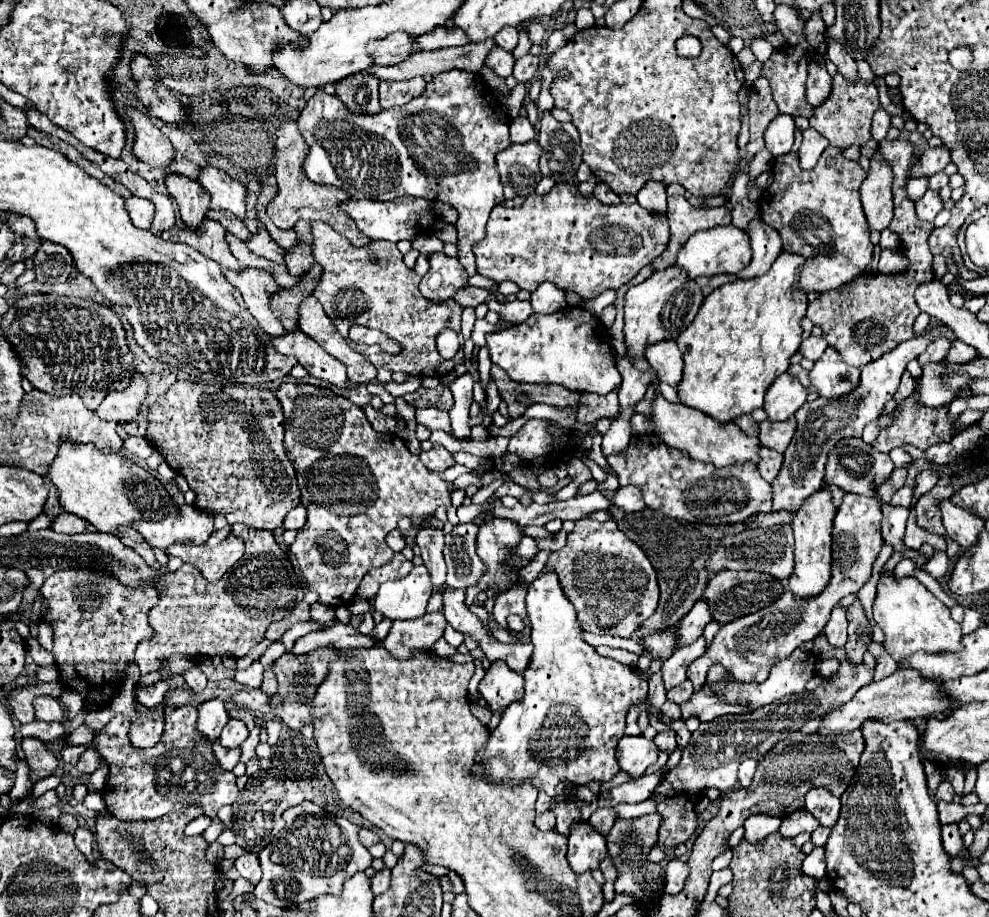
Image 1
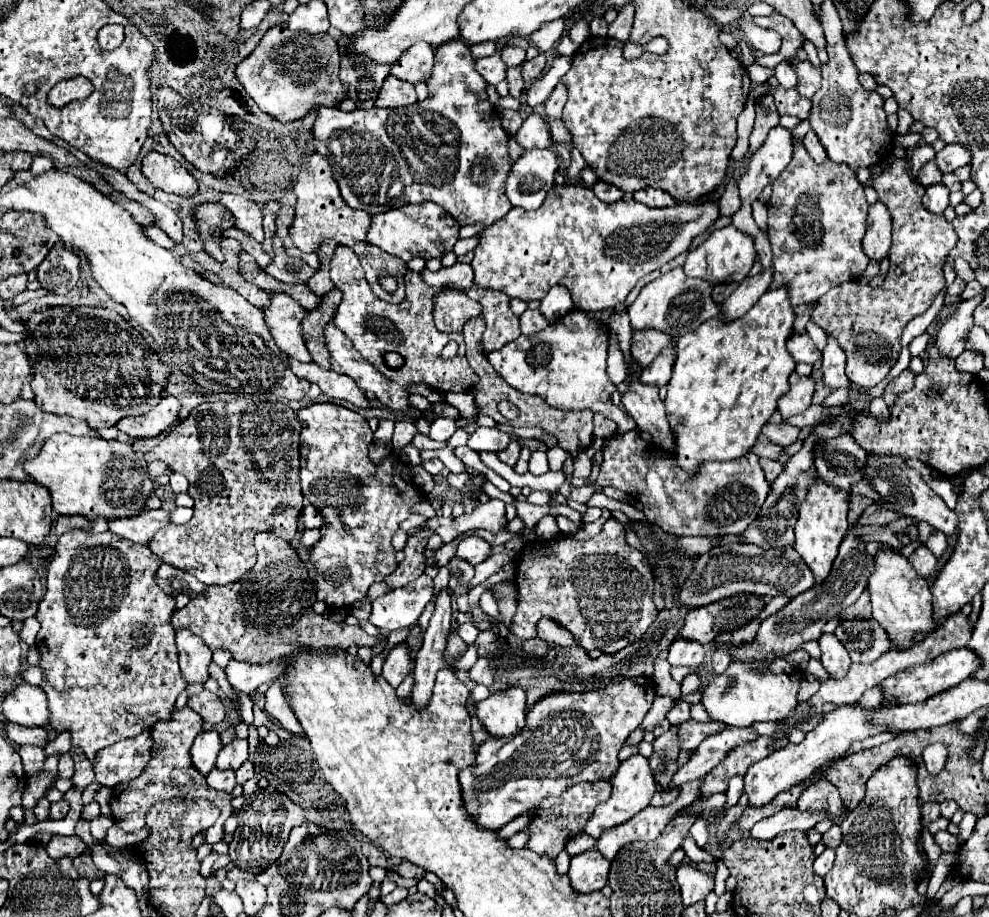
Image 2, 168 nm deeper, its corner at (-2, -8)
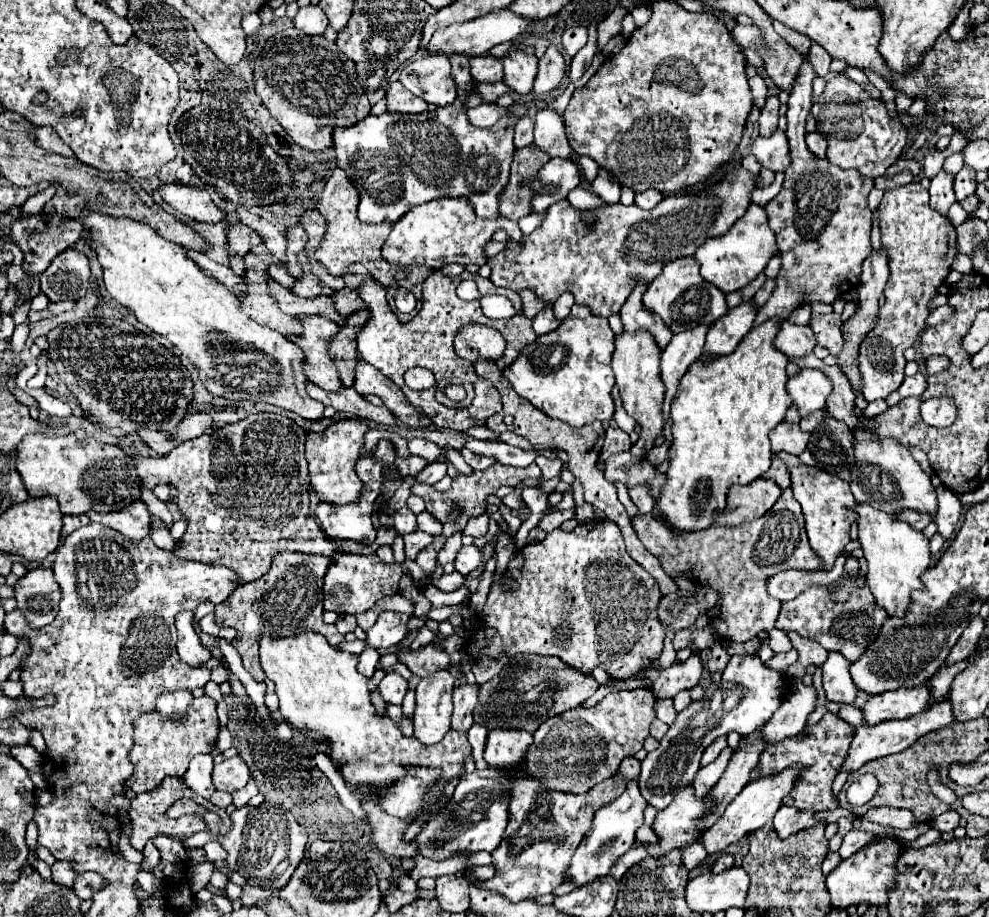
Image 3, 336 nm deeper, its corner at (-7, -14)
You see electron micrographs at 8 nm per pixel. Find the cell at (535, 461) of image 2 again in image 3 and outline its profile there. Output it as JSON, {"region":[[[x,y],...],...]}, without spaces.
{"region":[[[468,439],[466,447],[474,453],[494,457],[502,465],[512,465],[512,467],[518,468],[528,467],[530,463],[534,463],[536,455],[538,455],[534,449],[518,449],[518,447],[512,447],[502,441],[488,443],[488,441],[478,441],[478,439]]]}

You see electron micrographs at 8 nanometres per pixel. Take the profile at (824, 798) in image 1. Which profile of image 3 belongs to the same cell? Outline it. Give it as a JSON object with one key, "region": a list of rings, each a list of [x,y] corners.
{"region":[[[826,713],[816,725],[812,725],[806,733],[798,733],[794,737],[788,737],[780,743],[768,745],[758,761],[758,773],[760,777],[770,777],[776,775],[792,765],[802,765],[806,767],[806,771],[802,775],[798,775],[792,791],[786,795],[786,799],[782,801],[784,805],[794,805],[796,809],[808,809],[812,813],[816,811],[824,811],[824,809],[834,809],[838,807],[838,799],[832,797],[832,781],[838,773],[838,767],[842,765],[842,759],[846,757],[846,751],[852,743],[852,735],[854,735],[854,727],[844,723],[842,719],[838,719],[832,713]]]}

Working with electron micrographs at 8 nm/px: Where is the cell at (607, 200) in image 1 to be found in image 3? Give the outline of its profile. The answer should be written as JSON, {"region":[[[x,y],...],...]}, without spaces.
{"region":[[[600,169],[598,171],[596,179],[592,181],[592,191],[598,197],[602,197],[608,205],[614,205],[614,203],[620,201],[620,183],[606,169]]]}

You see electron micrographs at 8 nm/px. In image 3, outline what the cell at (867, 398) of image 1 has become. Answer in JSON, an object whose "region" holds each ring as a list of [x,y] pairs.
{"region":[[[786,489],[782,493],[782,497],[776,501],[776,505],[762,515],[760,519],[756,519],[754,523],[742,523],[736,527],[718,527],[712,525],[706,531],[696,531],[696,533],[672,533],[668,527],[664,527],[662,521],[654,519],[652,513],[648,515],[634,515],[632,517],[632,527],[638,535],[638,539],[644,543],[644,547],[660,561],[662,569],[666,571],[668,577],[676,579],[680,575],[684,575],[686,579],[690,579],[706,589],[714,589],[720,599],[718,599],[718,609],[720,609],[720,625],[712,625],[716,629],[716,633],[724,639],[724,641],[732,641],[732,643],[746,643],[750,641],[758,631],[770,631],[778,619],[780,607],[782,603],[774,597],[768,595],[766,591],[766,581],[780,573],[780,571],[788,571],[788,569],[800,569],[800,571],[822,571],[822,559],[812,551],[806,531],[804,531],[804,517],[800,511],[800,503],[792,501],[792,489]]]}

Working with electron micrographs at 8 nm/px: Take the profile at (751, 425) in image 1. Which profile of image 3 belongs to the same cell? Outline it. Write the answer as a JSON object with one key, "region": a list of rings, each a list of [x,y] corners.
{"region":[[[778,455],[788,467],[792,475],[792,491],[794,499],[802,505],[802,513],[806,519],[806,533],[812,549],[824,559],[824,567],[832,569],[838,553],[850,541],[850,525],[854,523],[854,513],[850,507],[856,503],[850,491],[850,485],[840,477],[834,477],[822,469],[804,465],[794,455]]]}

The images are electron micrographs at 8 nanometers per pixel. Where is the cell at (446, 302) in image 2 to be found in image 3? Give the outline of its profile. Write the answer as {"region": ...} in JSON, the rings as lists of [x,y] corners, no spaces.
{"region":[[[470,325],[458,331],[454,339],[454,347],[456,353],[470,363],[476,363],[480,359],[496,363],[504,353],[504,339],[492,327]]]}

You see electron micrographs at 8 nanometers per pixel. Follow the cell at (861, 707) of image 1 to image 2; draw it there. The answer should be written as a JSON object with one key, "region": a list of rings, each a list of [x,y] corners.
{"region":[[[881,701],[873,709],[865,709],[859,703],[837,705],[831,713],[827,713],[823,717],[823,721],[813,731],[807,733],[805,741],[801,741],[797,745],[789,743],[787,747],[777,749],[769,757],[765,757],[749,767],[749,771],[745,775],[745,793],[749,795],[749,805],[761,807],[761,805],[769,803],[777,793],[789,789],[791,785],[797,785],[797,781],[803,781],[805,777],[809,777],[813,771],[817,771],[821,765],[825,765],[825,761],[833,761],[833,759],[843,757],[855,741],[865,741],[867,737],[873,737],[877,733],[887,731],[887,725],[873,723],[871,717],[877,711],[891,709],[891,707],[895,707],[891,701]]]}

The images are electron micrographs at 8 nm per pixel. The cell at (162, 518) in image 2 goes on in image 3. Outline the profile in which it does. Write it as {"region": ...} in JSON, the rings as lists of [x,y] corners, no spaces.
{"region":[[[142,501],[130,503],[130,507],[124,507],[122,511],[114,513],[98,513],[98,511],[88,511],[86,513],[90,521],[102,523],[106,527],[112,527],[114,531],[120,531],[128,539],[144,539],[150,533],[150,519],[152,514]]]}

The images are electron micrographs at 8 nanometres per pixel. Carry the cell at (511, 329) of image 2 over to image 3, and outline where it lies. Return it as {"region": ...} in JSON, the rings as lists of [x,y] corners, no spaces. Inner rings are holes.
{"region":[[[434,271],[426,283],[424,283],[424,291],[422,291],[422,309],[420,313],[408,321],[408,323],[400,323],[396,313],[390,309],[388,299],[386,299],[386,287],[382,283],[376,283],[374,279],[366,279],[364,285],[360,287],[360,297],[366,301],[366,305],[370,307],[370,315],[372,319],[366,323],[366,327],[360,331],[358,335],[358,351],[360,357],[370,363],[372,367],[376,367],[382,375],[386,375],[388,379],[392,379],[408,397],[408,401],[416,407],[420,407],[424,413],[428,413],[430,417],[434,417],[434,423],[438,427],[444,427],[438,419],[438,401],[434,399],[434,391],[436,387],[430,387],[428,391],[412,391],[410,387],[406,387],[404,383],[404,373],[410,367],[426,367],[434,373],[436,381],[456,381],[456,379],[470,379],[474,375],[472,363],[466,363],[464,359],[460,359],[454,351],[454,337],[456,333],[470,323],[480,323],[480,325],[488,325],[488,327],[496,327],[500,331],[500,335],[506,339],[506,351],[502,355],[502,359],[498,361],[498,367],[510,367],[514,363],[514,359],[518,357],[518,353],[522,351],[522,347],[526,347],[528,343],[534,343],[536,333],[532,331],[532,321],[520,311],[522,303],[518,293],[510,291],[510,289],[500,289],[496,287],[490,279],[484,279],[480,275],[472,275],[468,271],[464,271],[458,277],[450,277],[442,271]],[[462,279],[474,279],[478,285],[480,295],[508,295],[508,299],[512,301],[512,305],[518,309],[518,313],[512,319],[506,321],[498,321],[498,319],[488,319],[482,309],[480,309],[480,301],[462,301],[456,297],[456,287]]]}

